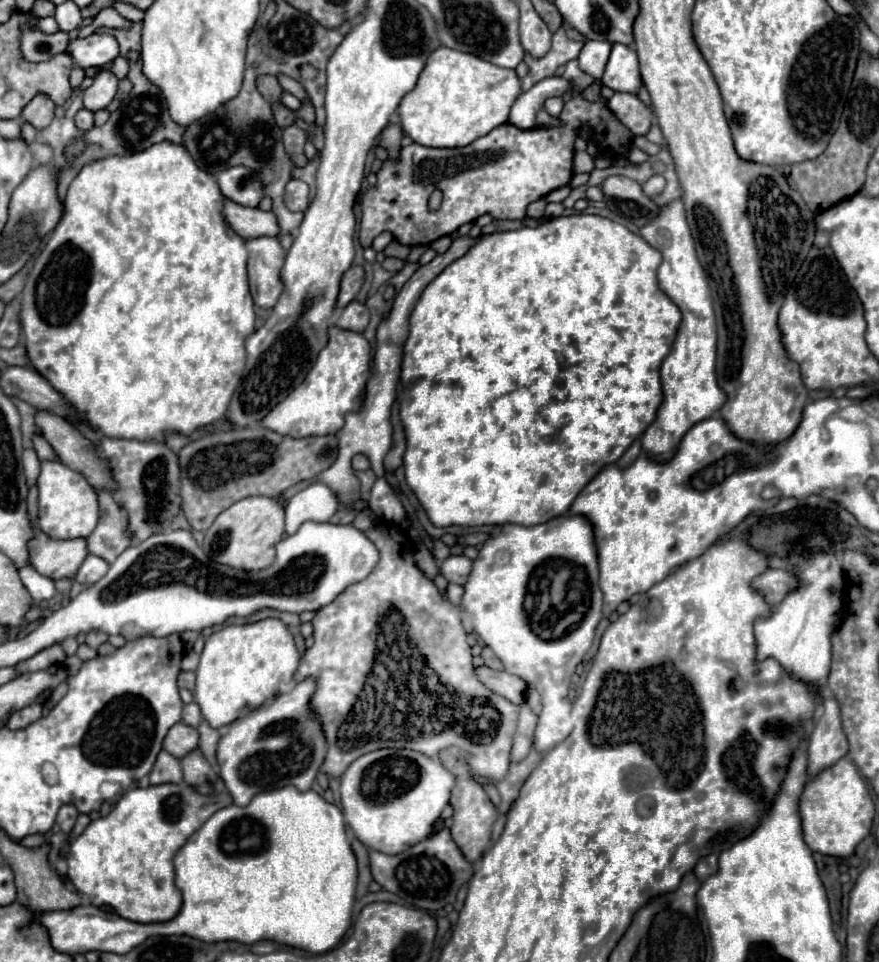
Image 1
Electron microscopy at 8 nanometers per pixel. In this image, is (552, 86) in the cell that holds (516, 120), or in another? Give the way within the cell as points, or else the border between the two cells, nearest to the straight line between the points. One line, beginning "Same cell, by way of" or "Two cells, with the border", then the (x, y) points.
Same cell, by way of (536, 98)

